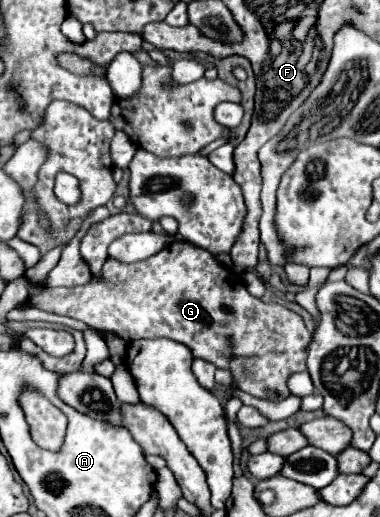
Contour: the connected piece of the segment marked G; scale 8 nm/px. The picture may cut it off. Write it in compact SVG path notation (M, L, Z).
M174 240L154 256L132 264L108 258L102 272L104 280L92 278L90 284L72 288L42 288L42 292L32 294L28 300L40 310L82 320L88 326L102 332L112 332L126 342L140 338L168 338L180 342L192 350L194 358L202 358L206 362L212 362L216 368L228 370L232 374L232 382L242 392L248 392L250 396L260 400L278 402L288 398L288 378L296 372L306 370L312 332L308 332L304 320L282 304L254 298L246 290L246 286L242 288L242 292L236 292L240 278L230 268L222 266L208 250L192 242Z

